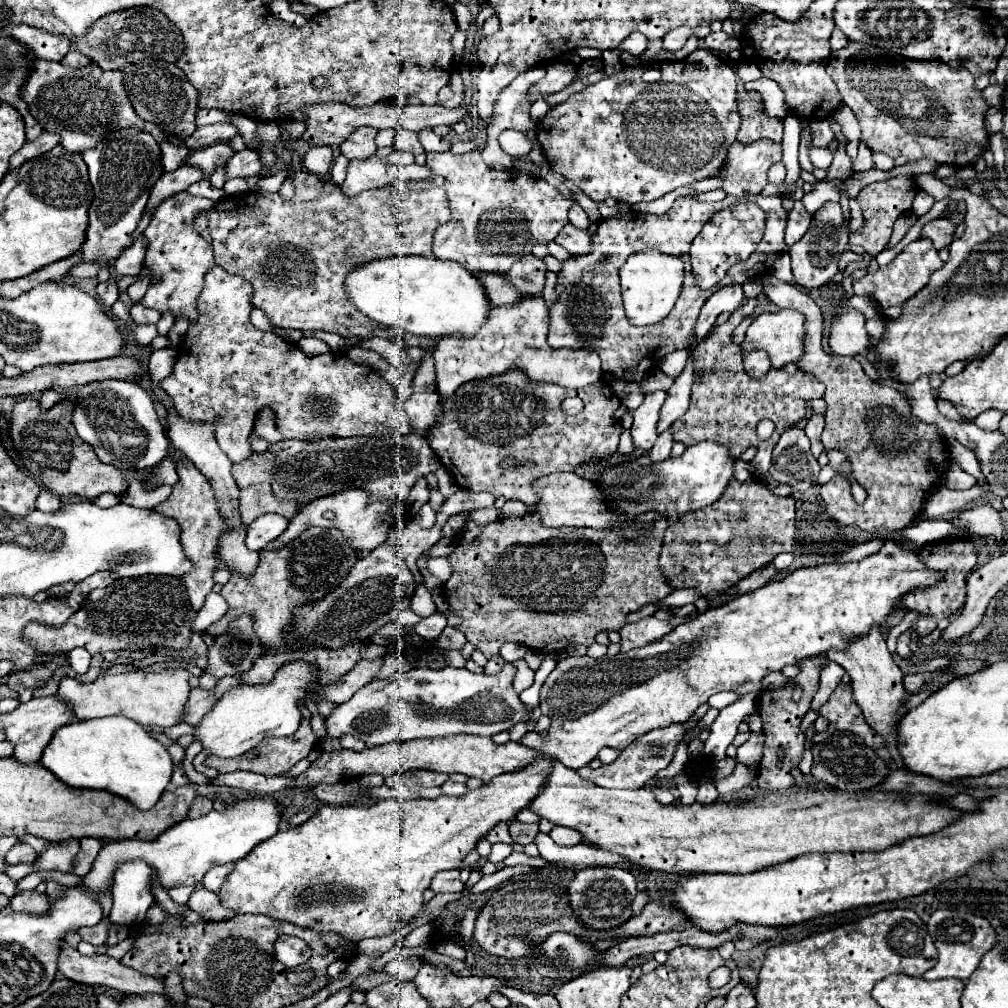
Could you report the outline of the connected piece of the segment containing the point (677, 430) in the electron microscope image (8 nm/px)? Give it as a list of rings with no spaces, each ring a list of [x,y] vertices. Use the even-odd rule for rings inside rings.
[[[740,311],[732,313],[724,325],[716,327],[718,345],[706,345],[704,339],[692,353],[696,375],[696,381],[692,385],[692,401],[688,411],[670,427],[674,441],[684,443],[686,447],[700,441],[730,443],[732,455],[740,457],[748,447],[760,445],[756,425],[762,419],[770,419],[776,425],[774,435],[780,435],[784,427],[794,427],[806,417],[806,407],[810,399],[824,395],[824,385],[804,371],[796,371],[796,377],[780,377],[780,391],[762,391],[760,385],[756,387],[756,381],[748,377],[742,369],[740,345],[732,341],[732,331],[742,319],[744,317]]]

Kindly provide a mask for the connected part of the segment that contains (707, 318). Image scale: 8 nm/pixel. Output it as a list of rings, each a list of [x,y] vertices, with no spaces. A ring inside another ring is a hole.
[[[728,285],[728,287],[722,287],[718,289],[702,307],[700,315],[698,315],[698,321],[696,321],[696,327],[694,327],[694,337],[692,341],[688,343],[688,349],[692,345],[696,345],[698,341],[702,341],[714,327],[714,321],[720,313],[724,311],[736,311],[736,307],[744,301],[744,293],[742,293],[742,287],[740,285]]]

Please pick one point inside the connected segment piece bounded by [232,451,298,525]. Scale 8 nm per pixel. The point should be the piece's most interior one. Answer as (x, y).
(252, 477)

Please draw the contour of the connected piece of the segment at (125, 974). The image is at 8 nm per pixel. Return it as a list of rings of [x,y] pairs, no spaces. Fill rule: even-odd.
[[[66,941],[60,945],[60,955],[58,955],[58,969],[64,977],[68,977],[70,981],[80,981],[80,983],[86,983],[86,985],[104,985],[104,987],[112,987],[112,989],[118,989],[126,995],[130,993],[162,993],[166,995],[166,987],[164,987],[164,979],[152,979],[152,977],[146,977],[126,965],[122,965],[120,961],[108,957],[108,955],[92,955],[92,957],[86,957],[86,955],[80,955],[76,947],[70,947]]]

